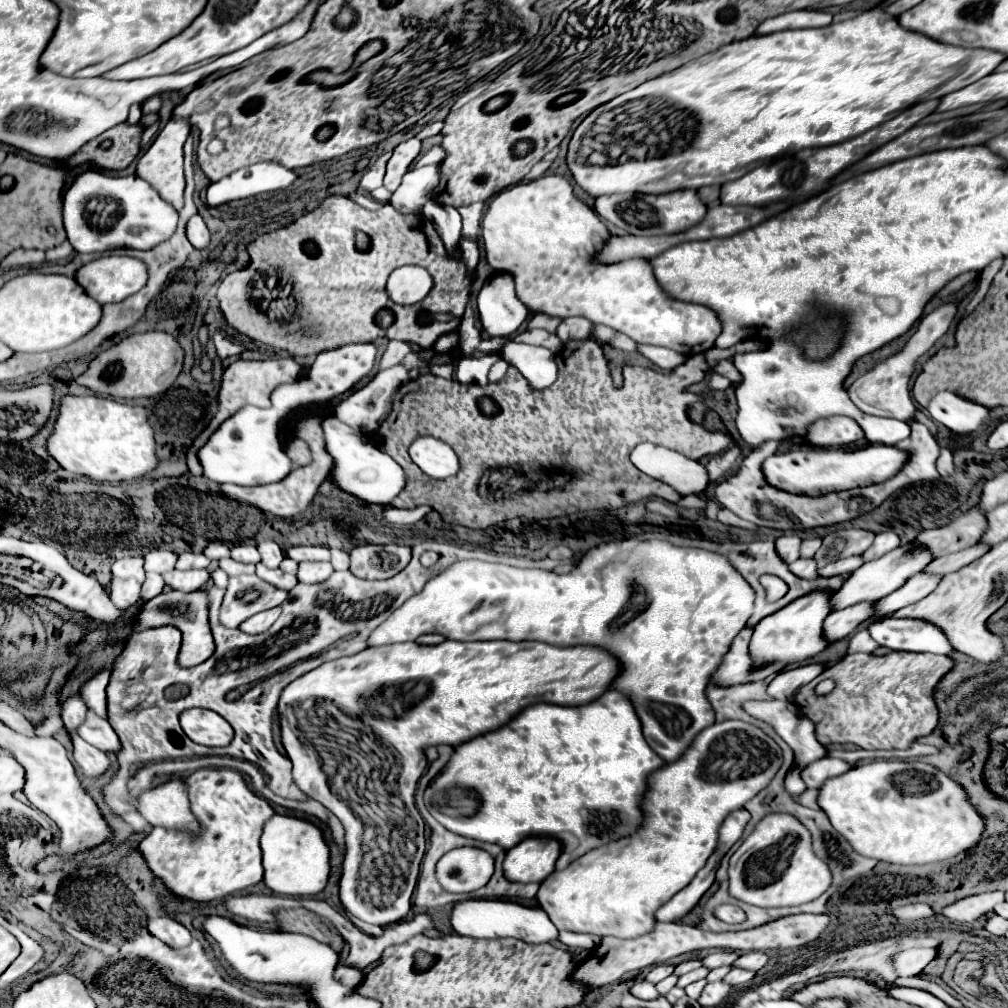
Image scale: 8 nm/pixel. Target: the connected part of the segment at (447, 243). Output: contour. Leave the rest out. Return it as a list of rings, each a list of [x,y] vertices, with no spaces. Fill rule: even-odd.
[[[430,199],[424,204],[422,216],[434,224],[436,232],[444,242],[444,248],[448,250],[448,254],[452,254],[454,248],[460,244],[462,222],[458,210],[452,206],[440,206],[438,202]]]

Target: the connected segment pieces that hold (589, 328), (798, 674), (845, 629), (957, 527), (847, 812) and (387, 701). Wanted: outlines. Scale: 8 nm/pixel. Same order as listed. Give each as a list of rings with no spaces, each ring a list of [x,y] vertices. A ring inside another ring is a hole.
[[[572,316],[572,318],[566,318],[566,320],[560,322],[556,334],[562,342],[588,340],[588,338],[594,338],[594,324],[588,318]]]
[[[804,664],[798,668],[784,670],[778,674],[778,678],[774,678],[774,682],[770,682],[768,694],[770,694],[770,698],[776,698],[776,700],[792,700],[794,694],[804,684],[818,678],[824,670],[826,670],[826,666],[822,666],[822,664]]]
[[[862,602],[856,606],[850,606],[846,610],[840,612],[832,612],[826,620],[824,620],[824,638],[828,638],[828,644],[834,644],[838,640],[842,640],[844,636],[848,636],[860,622],[870,620],[874,602]]]
[[[974,506],[972,510],[968,510],[966,514],[958,516],[956,520],[952,520],[950,524],[942,528],[920,532],[916,540],[910,542],[910,546],[926,548],[934,558],[938,558],[938,556],[952,554],[968,546],[974,546],[984,530],[986,530],[986,518]]]
[[[874,760],[866,764],[856,764],[846,774],[822,782],[818,790],[818,806],[828,816],[832,828],[846,838],[846,842],[862,856],[892,862],[892,864],[930,864],[954,858],[960,852],[968,852],[980,840],[984,830],[982,816],[970,806],[966,792],[942,770],[924,762],[904,762],[904,760]],[[896,782],[914,784],[914,788],[924,788],[924,794],[904,794],[898,790]]]
[[[446,640],[436,646],[422,646],[416,642],[404,644],[388,644],[388,646],[372,646],[352,656],[342,656],[332,662],[324,662],[322,666],[302,674],[292,680],[280,694],[282,702],[294,704],[304,702],[308,698],[326,698],[336,702],[340,710],[348,716],[364,722],[392,752],[396,766],[400,768],[394,778],[384,778],[384,786],[376,786],[376,818],[370,818],[370,802],[368,810],[350,810],[346,802],[342,802],[328,784],[328,776],[322,768],[316,768],[316,756],[312,744],[302,736],[300,730],[292,728],[288,718],[280,718],[282,726],[282,744],[286,748],[288,758],[292,760],[292,778],[296,786],[310,798],[318,800],[324,808],[328,808],[344,826],[346,838],[346,856],[342,864],[340,878],[340,902],[344,908],[356,918],[388,926],[400,922],[410,910],[410,898],[416,886],[420,860],[424,854],[424,820],[414,806],[414,790],[416,782],[424,772],[424,750],[428,746],[458,746],[468,742],[480,734],[492,732],[504,724],[508,724],[520,710],[532,706],[534,702],[552,702],[562,706],[580,706],[596,700],[608,690],[608,682],[612,682],[618,674],[620,666],[614,656],[596,646],[570,646],[558,648],[544,642],[454,642]]]

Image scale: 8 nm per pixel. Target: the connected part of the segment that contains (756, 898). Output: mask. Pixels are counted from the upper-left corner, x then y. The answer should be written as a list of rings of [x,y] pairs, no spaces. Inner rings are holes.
[[[768,814],[730,856],[730,894],[746,904],[774,908],[798,906],[818,898],[832,882],[826,862],[812,852],[810,832],[790,814]]]

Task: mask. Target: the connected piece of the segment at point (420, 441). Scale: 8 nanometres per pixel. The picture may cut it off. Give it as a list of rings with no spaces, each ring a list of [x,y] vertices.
[[[425,436],[414,440],[408,450],[410,458],[418,468],[436,480],[454,476],[460,468],[458,456],[454,454],[452,448],[446,443],[433,437]]]

